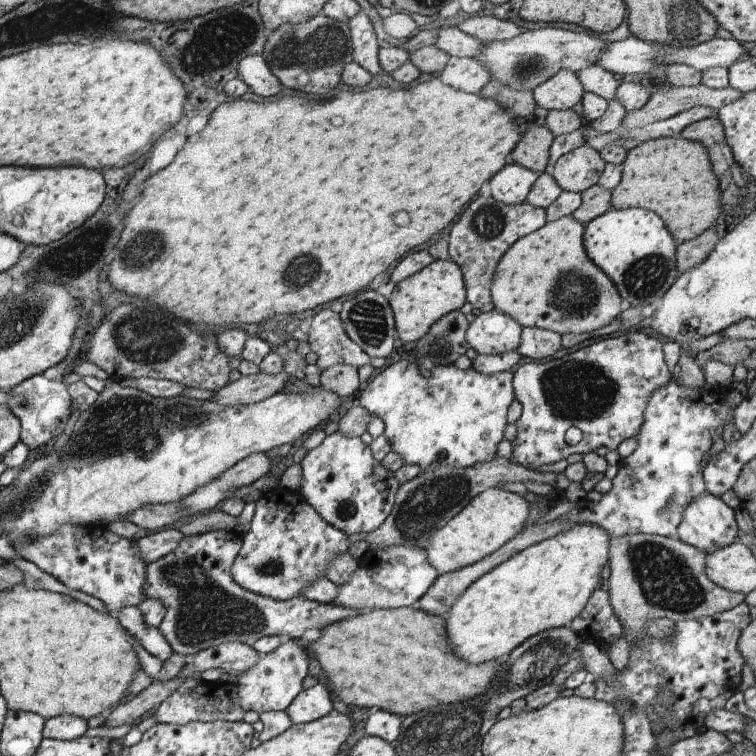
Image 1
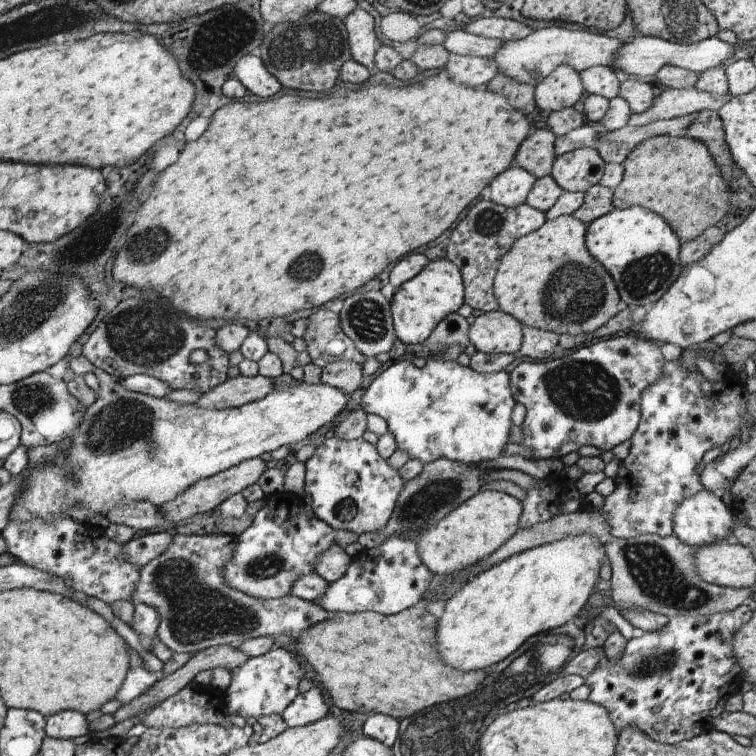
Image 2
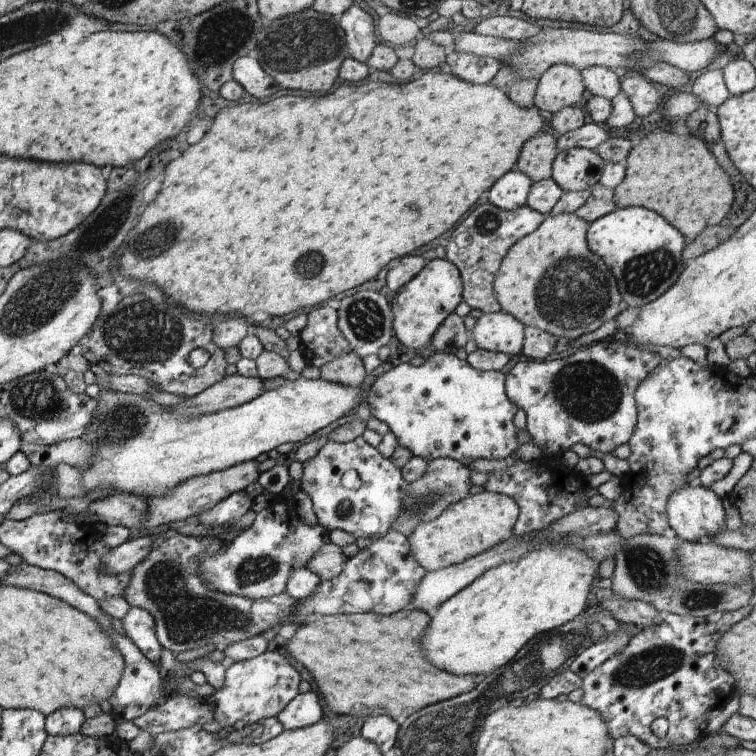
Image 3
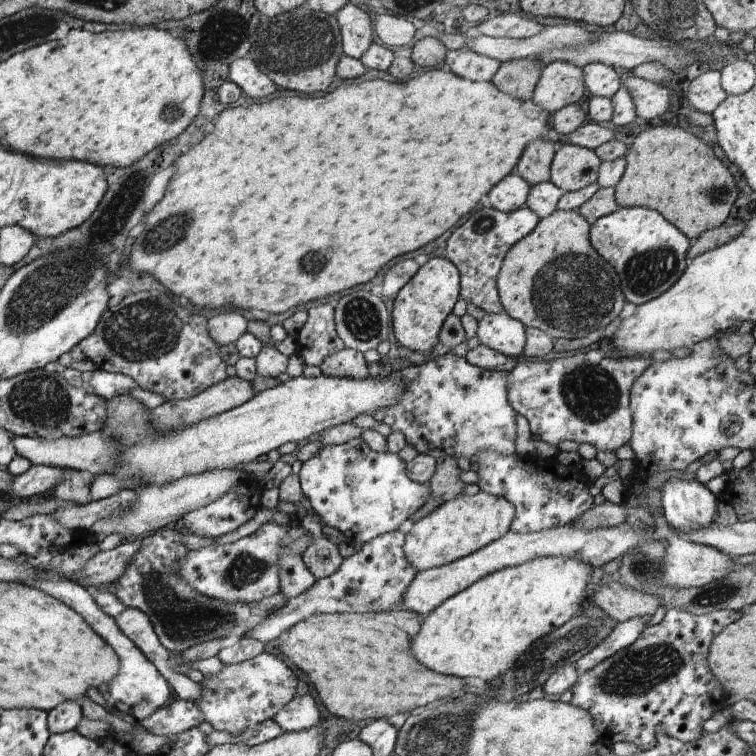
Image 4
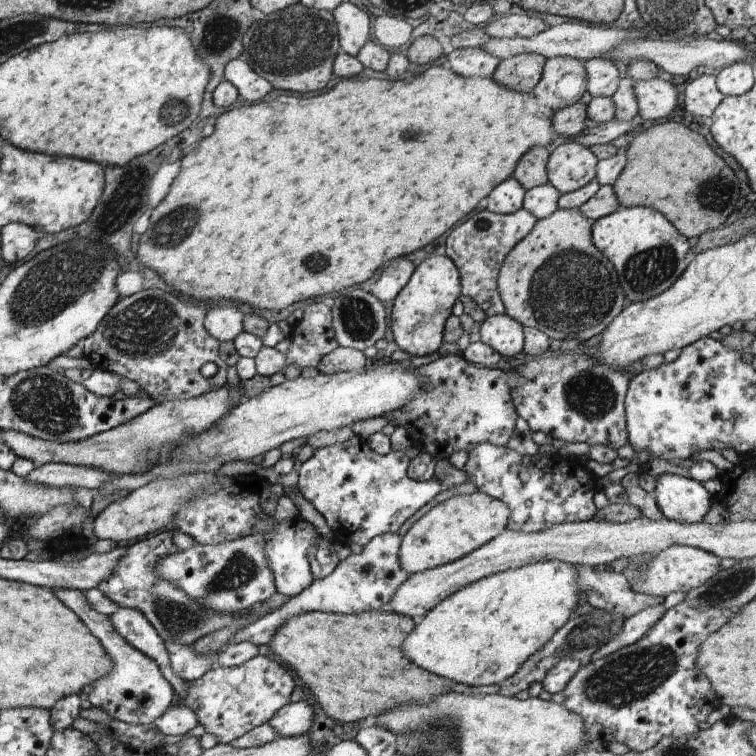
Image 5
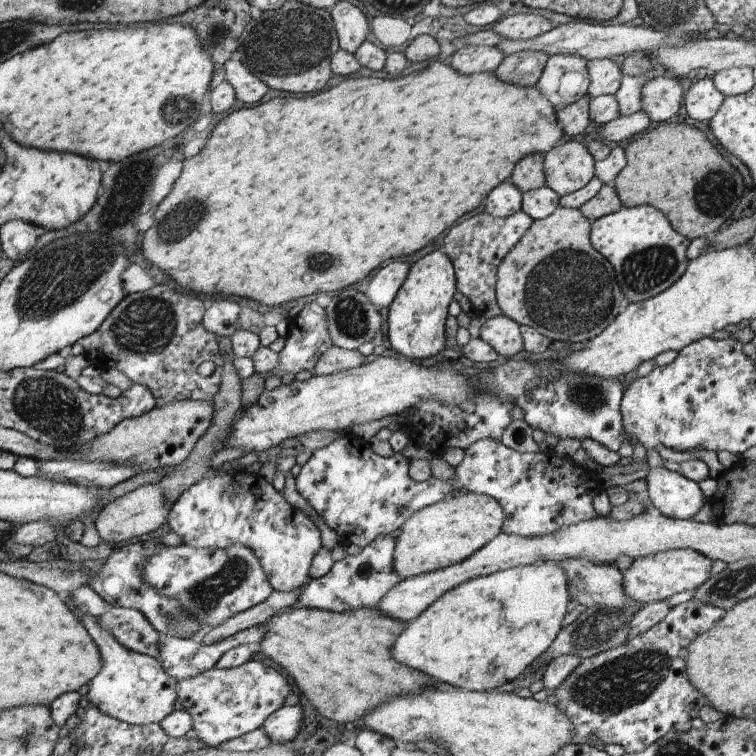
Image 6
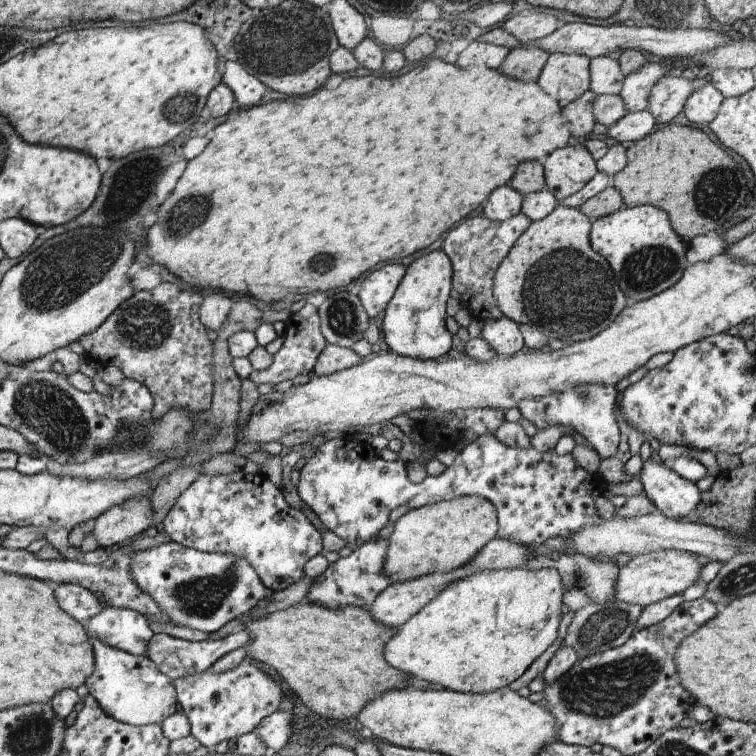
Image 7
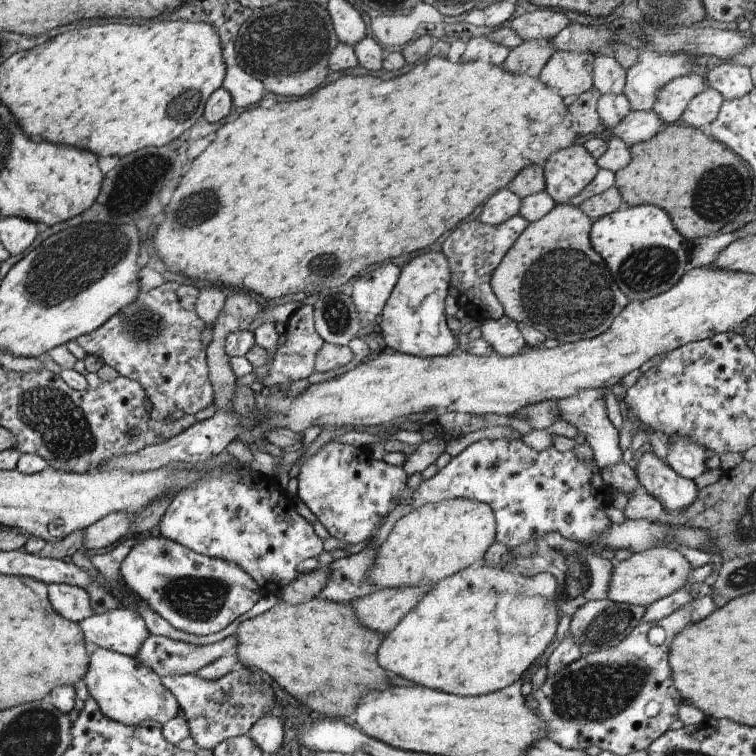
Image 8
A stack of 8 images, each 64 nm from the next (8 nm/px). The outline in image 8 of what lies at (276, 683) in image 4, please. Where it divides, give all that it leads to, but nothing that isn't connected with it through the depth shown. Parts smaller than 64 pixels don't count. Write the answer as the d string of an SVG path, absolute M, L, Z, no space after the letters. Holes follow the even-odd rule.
M241 664L216 679L204 679L197 675L175 675L160 679L188 721L190 737L197 748L205 750L214 749L225 739L246 735L253 723L275 705L273 690L264 685L251 668Z

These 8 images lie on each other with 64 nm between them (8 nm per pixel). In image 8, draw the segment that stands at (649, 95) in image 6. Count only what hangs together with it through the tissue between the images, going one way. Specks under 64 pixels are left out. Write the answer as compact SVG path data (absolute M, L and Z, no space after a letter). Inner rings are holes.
M695 74L672 78L656 90L651 110L666 126L680 118L687 103L705 88L705 76Z

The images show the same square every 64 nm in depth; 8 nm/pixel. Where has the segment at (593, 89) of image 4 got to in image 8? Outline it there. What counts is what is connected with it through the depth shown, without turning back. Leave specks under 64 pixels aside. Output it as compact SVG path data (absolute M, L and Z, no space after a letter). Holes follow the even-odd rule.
M595 54L592 60L592 88L600 95L621 95L626 70L613 57Z

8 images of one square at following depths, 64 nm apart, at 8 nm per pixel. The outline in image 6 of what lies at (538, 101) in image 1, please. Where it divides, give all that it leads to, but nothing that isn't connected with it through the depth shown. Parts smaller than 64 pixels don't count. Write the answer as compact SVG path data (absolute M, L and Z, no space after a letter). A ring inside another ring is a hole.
M577 55L548 56L533 88L545 100L548 100L556 111L559 111L559 106L573 104L573 101L579 100L587 94L588 72L586 66L586 60Z

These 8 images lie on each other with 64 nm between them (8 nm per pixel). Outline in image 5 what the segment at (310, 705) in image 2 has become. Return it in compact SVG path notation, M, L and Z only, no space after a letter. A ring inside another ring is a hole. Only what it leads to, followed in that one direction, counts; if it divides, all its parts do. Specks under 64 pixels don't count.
M305 699L283 705L268 720L279 737L297 736L306 733L313 722L311 706Z

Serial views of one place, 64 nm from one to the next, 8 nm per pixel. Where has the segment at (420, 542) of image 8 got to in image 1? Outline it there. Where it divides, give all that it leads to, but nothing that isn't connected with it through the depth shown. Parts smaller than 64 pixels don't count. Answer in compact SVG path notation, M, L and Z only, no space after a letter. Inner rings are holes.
M491 487L474 496L444 527L432 531L425 548L427 560L438 574L468 567L495 552L527 525L530 504L517 493Z

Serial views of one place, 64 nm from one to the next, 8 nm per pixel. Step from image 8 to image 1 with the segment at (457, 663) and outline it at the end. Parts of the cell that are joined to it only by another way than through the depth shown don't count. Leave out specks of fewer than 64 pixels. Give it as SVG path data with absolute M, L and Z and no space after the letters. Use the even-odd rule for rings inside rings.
M581 522L516 552L505 562L475 579L443 615L446 635L453 654L474 665L505 659L513 648L527 638L547 628L563 627L575 617L579 617L582 608L600 582L601 568L608 564L610 538L601 526Z

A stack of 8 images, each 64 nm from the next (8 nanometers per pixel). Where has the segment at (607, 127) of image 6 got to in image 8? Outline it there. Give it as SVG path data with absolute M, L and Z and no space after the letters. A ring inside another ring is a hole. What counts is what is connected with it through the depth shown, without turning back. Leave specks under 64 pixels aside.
M629 111L613 128L613 137L620 138L629 147L631 145L649 140L657 134L665 125L657 118L657 115L648 111Z

